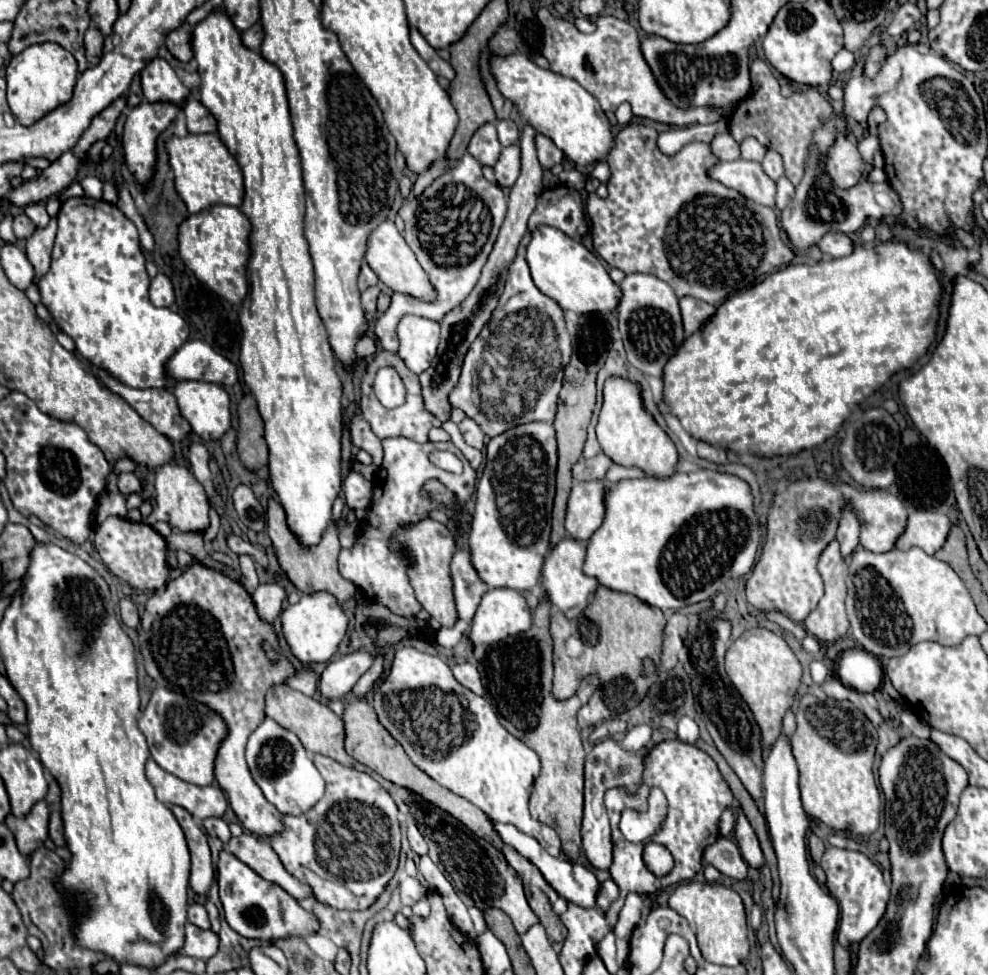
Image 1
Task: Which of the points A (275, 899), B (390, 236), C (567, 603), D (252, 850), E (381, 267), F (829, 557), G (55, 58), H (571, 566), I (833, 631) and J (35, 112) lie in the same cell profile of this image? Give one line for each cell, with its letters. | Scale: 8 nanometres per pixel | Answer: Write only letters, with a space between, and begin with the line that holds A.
A
B E
C H
D
F I
G J

